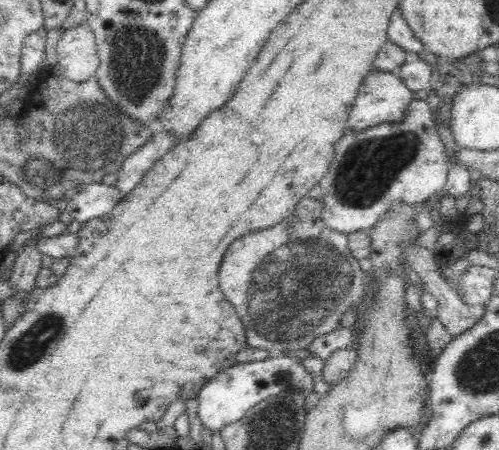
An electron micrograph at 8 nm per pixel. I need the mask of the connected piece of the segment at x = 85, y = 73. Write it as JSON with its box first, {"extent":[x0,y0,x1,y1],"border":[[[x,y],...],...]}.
{"extent":[56,20,99,82],"border":[[[85,20],[64,30],[58,38],[56,52],[56,65],[69,80],[83,82],[95,76],[99,66],[98,46],[94,32]]]}

